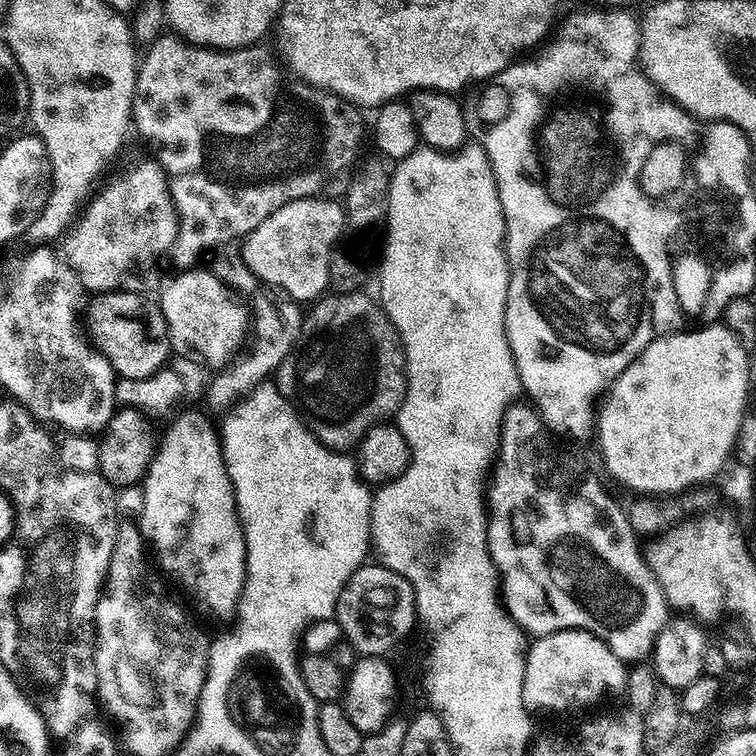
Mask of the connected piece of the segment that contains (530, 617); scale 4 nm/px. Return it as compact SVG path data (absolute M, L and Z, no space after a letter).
M514 402L508 407L507 410L504 411L504 421L502 422L502 426L500 427L500 446L496 454L496 458L494 461L494 467L490 472L490 479L486 484L486 511L488 513L488 549L490 550L490 554L492 555L492 561L494 562L494 566L500 571L500 595L502 597L502 603L505 608L508 609L508 615L512 617L512 621L518 625L519 628L523 630L529 637L539 638L545 636L546 634L554 634L555 632L561 632L562 630L586 630L590 634L594 634L598 638L602 638L602 642L606 642L606 646L610 646L610 650L614 650L614 654L618 654L618 658L625 662L640 662L645 658L651 657L652 648L656 644L656 639L658 638L658 634L662 630L662 626L667 620L670 619L670 605L668 599L664 596L664 591L662 590L662 586L659 581L656 580L654 574L650 570L650 566L648 565L648 561L645 560L644 554L642 551L641 541L638 539L636 532L630 526L630 522L628 521L627 511L622 507L620 508L620 504L615 500L614 497L611 496L610 493L607 492L606 489L600 485L600 480L595 476L594 473L591 472L590 469L587 468L586 465L583 464L582 461L579 460L578 457L575 456L572 452L567 452L564 448L559 448L556 445L557 437L553 435L550 431L547 424L545 424L543 417L540 416L540 413L536 410L535 407L531 403L523 402L524 404L520 404L521 402Z

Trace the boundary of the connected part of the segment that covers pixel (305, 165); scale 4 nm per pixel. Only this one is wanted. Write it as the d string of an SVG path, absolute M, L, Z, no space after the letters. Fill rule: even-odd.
M161 34L147 45L148 53L143 53L138 64L136 73L137 89L144 88L168 88L165 96L152 96L144 100L144 92L136 91L132 99L132 122L135 125L134 132L141 136L150 147L153 148L154 159L159 164L168 178L168 189L172 195L172 201L176 207L176 240L168 250L167 259L172 260L176 270L192 270L196 264L211 248L220 248L231 240L240 240L248 236L252 231L263 229L274 210L285 208L295 200L305 200L308 196L319 196L323 194L328 198L340 198L352 185L356 168L356 159L366 144L366 116L357 105L351 104L349 100L343 100L332 92L326 92L323 88L316 88L313 84L307 84L295 74L289 74L285 65L276 61L276 56L264 46L249 46L247 48L229 48L221 50L218 48L201 48L199 44L190 44L182 36L175 34Z

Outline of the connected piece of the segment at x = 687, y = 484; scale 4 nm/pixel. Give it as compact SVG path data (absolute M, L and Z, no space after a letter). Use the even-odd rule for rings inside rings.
M712 322L707 326L693 328L696 328L693 332L681 330L667 336L657 336L651 344L646 346L646 350L642 350L640 355L630 362L630 366L626 366L626 370L622 370L622 374L618 374L616 379L608 385L606 395L603 397L603 400L605 399L604 405L602 405L602 400L594 416L594 440L600 443L600 456L604 459L605 470L622 487L629 488L630 491L636 492L632 494L639 494L644 498L671 498L677 494L695 489L697 486L704 486L715 481L720 475L720 468L733 455L736 439L742 426L742 418L748 410L750 403L748 383L754 380L753 373L748 370L749 349L745 348L740 339L729 328L725 328L723 323Z

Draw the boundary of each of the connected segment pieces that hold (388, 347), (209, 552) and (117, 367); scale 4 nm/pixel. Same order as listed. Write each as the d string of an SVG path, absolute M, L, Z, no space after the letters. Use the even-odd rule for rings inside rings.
M337 291L337 296L325 294L311 305L312 309L307 309L304 325L300 331L300 336L296 340L296 347L291 356L287 360L280 363L279 368L274 373L274 383L280 389L283 396L288 397L293 405L301 413L304 425L312 431L314 435L328 448L337 450L352 450L359 445L361 438L368 433L374 425L387 421L399 409L400 403L404 400L404 392L408 389L408 374L404 366L404 345L400 343L400 336L396 333L396 327L390 322L390 318L380 307L375 299L372 300L368 296L364 296L363 291L345 292Z
M184 412L168 429L163 429L156 454L144 475L144 505L138 527L159 571L169 581L181 584L202 607L220 620L231 621L237 615L246 578L246 542L236 505L236 491L228 477L221 437L208 426L198 412Z
M106 292L95 297L96 300L92 304L92 332L90 328L90 338L92 342L96 345L96 348L99 349L101 354L103 354L106 359L110 362L110 366L113 370L116 371L117 377L119 379L146 379L150 378L155 372L163 369L165 365L169 362L168 356L173 355L172 343L170 342L170 334L168 333L168 327L166 326L166 318L162 314L159 303L155 299L147 300L149 297L147 295L138 293L138 292Z

